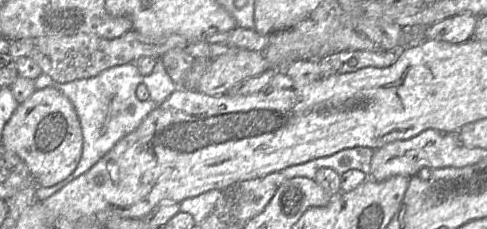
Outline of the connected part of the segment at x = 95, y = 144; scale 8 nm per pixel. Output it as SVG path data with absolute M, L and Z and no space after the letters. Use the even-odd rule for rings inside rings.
M160 59L156 60L154 69L149 75L141 75L134 64L127 63L106 69L95 77L68 83L55 82L45 73L41 73L33 81L35 90L53 87L71 101L83 136L82 154L76 169L67 178L52 187L37 186L35 189L37 201L49 198L91 169L119 140L133 132L152 110L162 104L177 89ZM139 84L145 84L148 89L150 97L146 101L141 101L136 97L135 91ZM130 106L135 108L133 114L129 111Z

